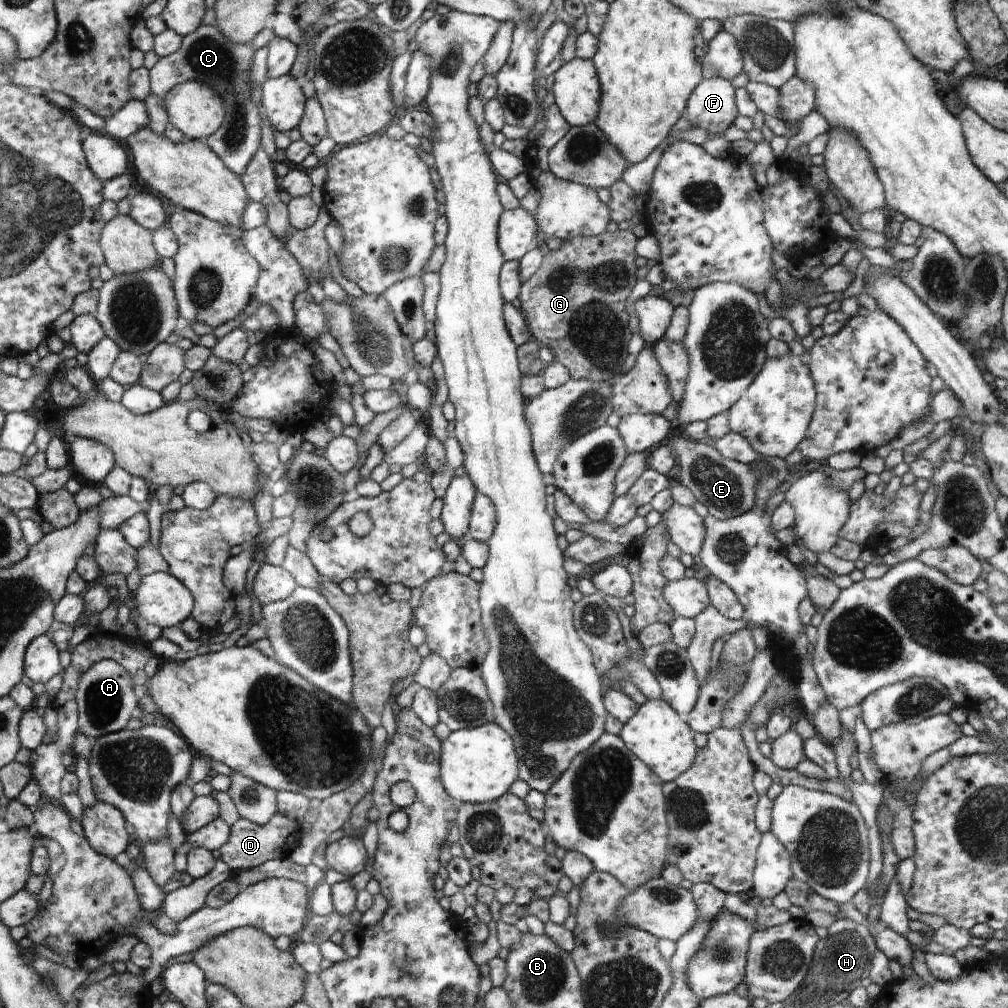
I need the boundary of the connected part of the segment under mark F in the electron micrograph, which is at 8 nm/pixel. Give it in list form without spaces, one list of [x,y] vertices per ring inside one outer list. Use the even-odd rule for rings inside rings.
[[[724,78],[704,80],[688,100],[686,119],[695,128],[719,136],[739,116],[734,104],[734,88],[730,86],[730,80]]]

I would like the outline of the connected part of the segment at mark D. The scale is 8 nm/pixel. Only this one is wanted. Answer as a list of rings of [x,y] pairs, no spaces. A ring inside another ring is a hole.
[[[276,812],[272,819],[264,825],[258,825],[241,819],[231,827],[231,834],[228,842],[217,851],[217,858],[222,860],[232,875],[237,875],[243,871],[258,868],[264,862],[273,859],[286,859],[292,850],[299,845],[304,838],[301,826],[294,820],[286,818],[284,814]]]

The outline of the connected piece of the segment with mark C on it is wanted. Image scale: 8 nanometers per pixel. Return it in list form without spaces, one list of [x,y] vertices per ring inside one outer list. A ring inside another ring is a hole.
[[[200,26],[195,32],[183,38],[177,52],[160,58],[149,72],[151,93],[162,100],[172,88],[190,79],[210,85],[224,101],[226,119],[222,127],[205,141],[222,158],[232,172],[241,176],[249,167],[261,147],[262,106],[253,100],[252,60],[256,49],[252,43],[232,42],[218,26]]]

